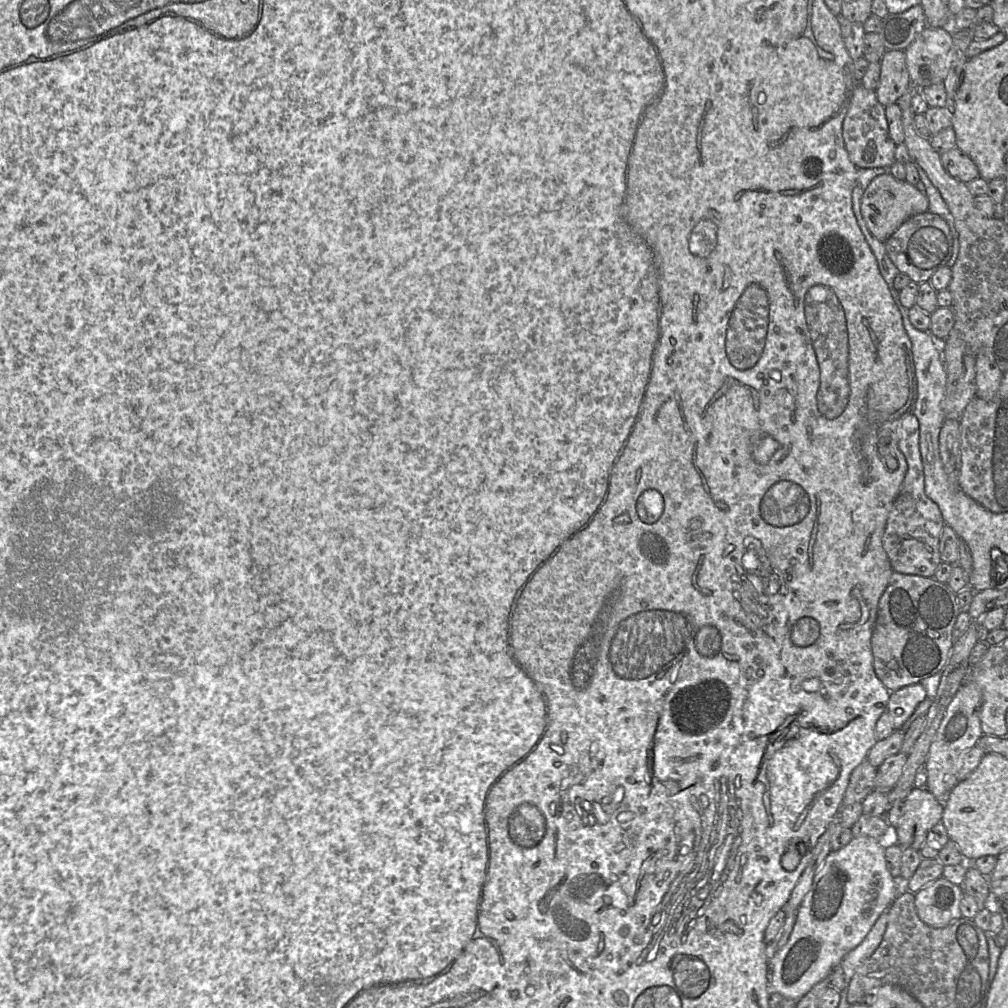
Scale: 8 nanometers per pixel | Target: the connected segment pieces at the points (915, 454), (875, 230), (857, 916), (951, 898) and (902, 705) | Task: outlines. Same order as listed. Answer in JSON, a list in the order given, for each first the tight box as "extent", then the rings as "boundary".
[{"extent":[883,413,945,577],"boundary":[[[913,413],[907,414],[898,427],[898,448],[907,462],[907,472],[900,492],[888,515],[883,534],[883,548],[895,572],[934,577],[941,561],[940,537],[945,526],[937,504],[925,494],[924,471],[919,449],[919,422]]]},{"extent":[861,173,929,242],"boundary":[[[891,173],[875,177],[861,199],[861,214],[869,232],[879,241],[885,242],[910,217],[928,211],[929,200],[915,186],[898,180]]]},{"extent":[769,837,904,1001],"boundary":[[[853,837],[846,846],[827,855],[798,909],[788,941],[769,962],[771,992],[799,1001],[814,985],[829,977],[836,966],[840,966],[846,954],[863,941],[880,914],[888,910],[904,889],[902,882],[893,878],[886,867],[885,846],[888,840]]]},{"extent":[915,877,963,927],"boundary":[[[939,877],[915,893],[916,912],[928,926],[945,927],[962,917],[959,906],[963,894],[961,885]]]},{"extent":[886,683,927,730],"boundary":[[[921,683],[891,692],[886,711],[893,718],[894,730],[899,730],[926,698],[927,693]]]}]

